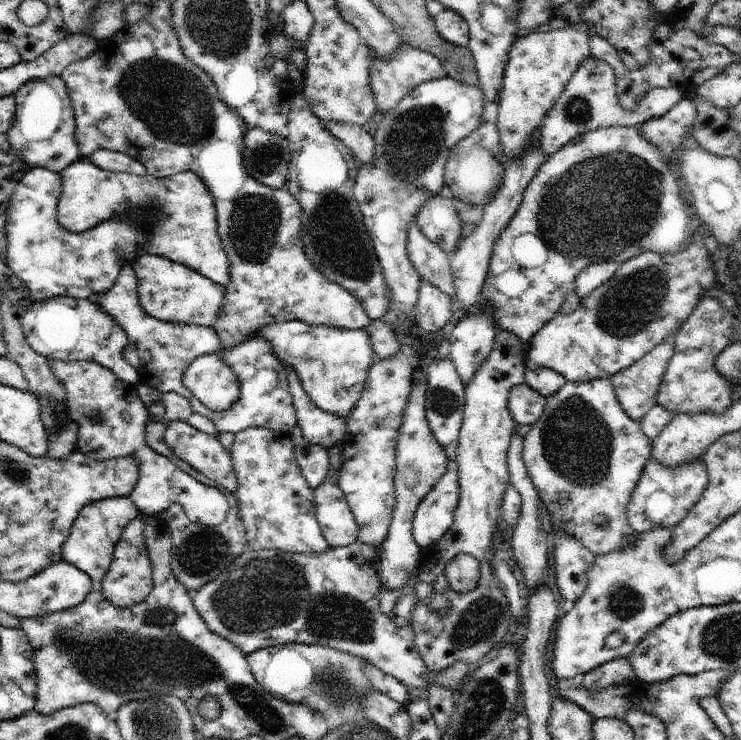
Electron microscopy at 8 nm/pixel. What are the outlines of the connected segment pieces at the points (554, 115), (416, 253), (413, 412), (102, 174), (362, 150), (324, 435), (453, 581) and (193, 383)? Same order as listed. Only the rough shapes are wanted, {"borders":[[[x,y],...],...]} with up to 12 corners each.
{"borders":[[[586,58],[548,110],[546,157],[602,127],[640,127],[686,98],[678,87],[620,106],[615,70]],[[417,220],[410,224],[407,253],[422,281],[450,300],[456,284],[448,254],[432,244]],[[414,370],[396,447],[395,505],[378,560],[380,596],[419,574],[418,504],[448,470]],[[59,173],[62,228],[142,212],[136,250],[220,286],[230,261],[198,174]],[[322,120],[359,166],[372,164],[374,139],[362,126]],[[286,366],[297,425],[306,442],[330,449],[348,430],[342,416],[320,410]],[[457,554],[446,566],[450,587],[472,592],[480,582],[480,562]],[[218,354],[199,356],[183,374],[210,410],[228,410],[240,382]]]}

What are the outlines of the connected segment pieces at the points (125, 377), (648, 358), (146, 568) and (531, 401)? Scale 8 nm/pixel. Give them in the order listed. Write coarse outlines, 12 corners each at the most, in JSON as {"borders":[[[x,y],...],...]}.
{"borders":[[[59,296],[22,315],[32,350],[95,362],[138,385],[124,328],[91,298]],[[676,334],[614,374],[622,410],[642,422],[656,404]],[[134,518],[102,578],[118,608],[140,604],[152,590],[144,518]],[[522,382],[508,394],[516,424],[534,426],[547,398]]]}

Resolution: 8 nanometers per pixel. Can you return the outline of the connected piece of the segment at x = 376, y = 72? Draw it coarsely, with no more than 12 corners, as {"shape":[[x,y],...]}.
{"shape":[[400,44],[372,60],[370,86],[382,116],[423,82],[446,77],[436,56]]}

